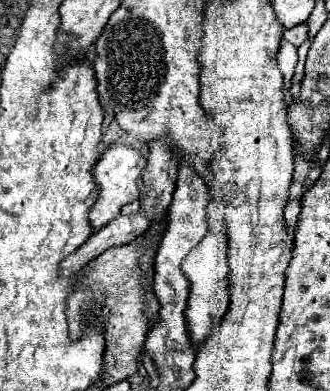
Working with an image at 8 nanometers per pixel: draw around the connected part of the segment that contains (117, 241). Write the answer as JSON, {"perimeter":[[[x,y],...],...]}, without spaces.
{"perimeter":[[[140,212],[132,216],[118,216],[112,222],[108,222],[104,228],[100,228],[96,234],[92,234],[74,254],[70,254],[60,264],[60,276],[70,278],[76,272],[80,272],[92,258],[106,252],[110,246],[124,246],[126,242],[132,242],[138,238],[138,234],[144,234],[148,230],[148,218]]]}

